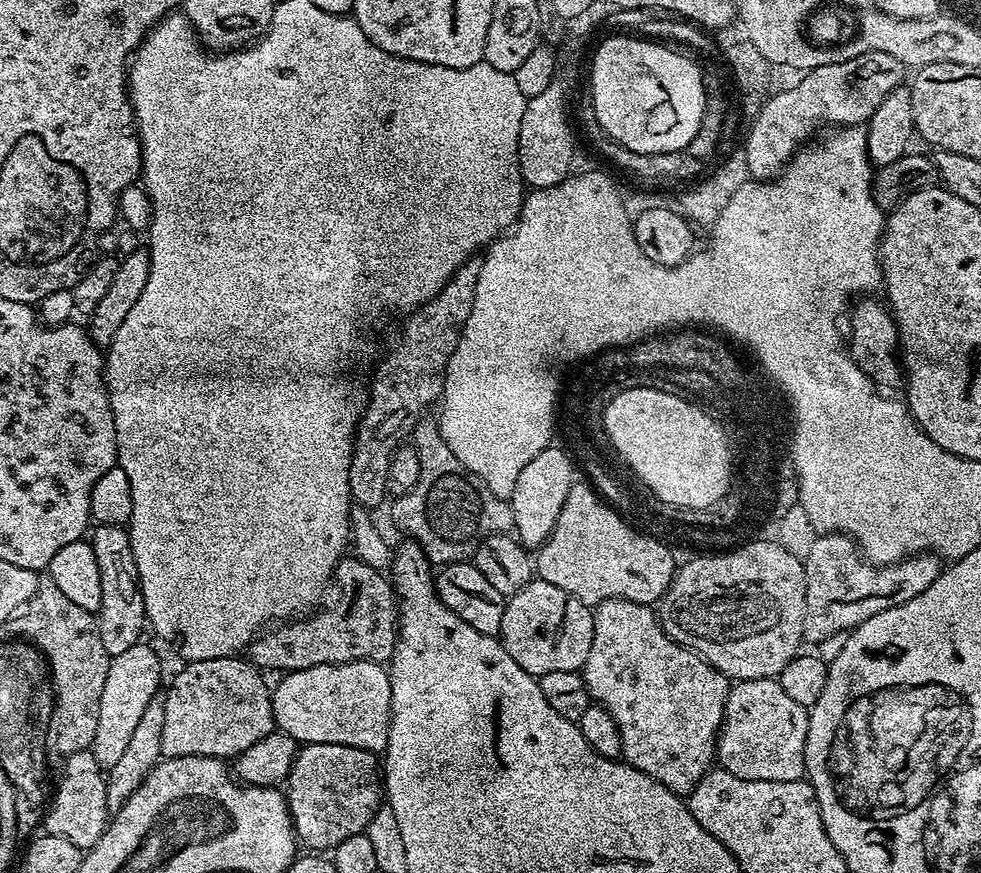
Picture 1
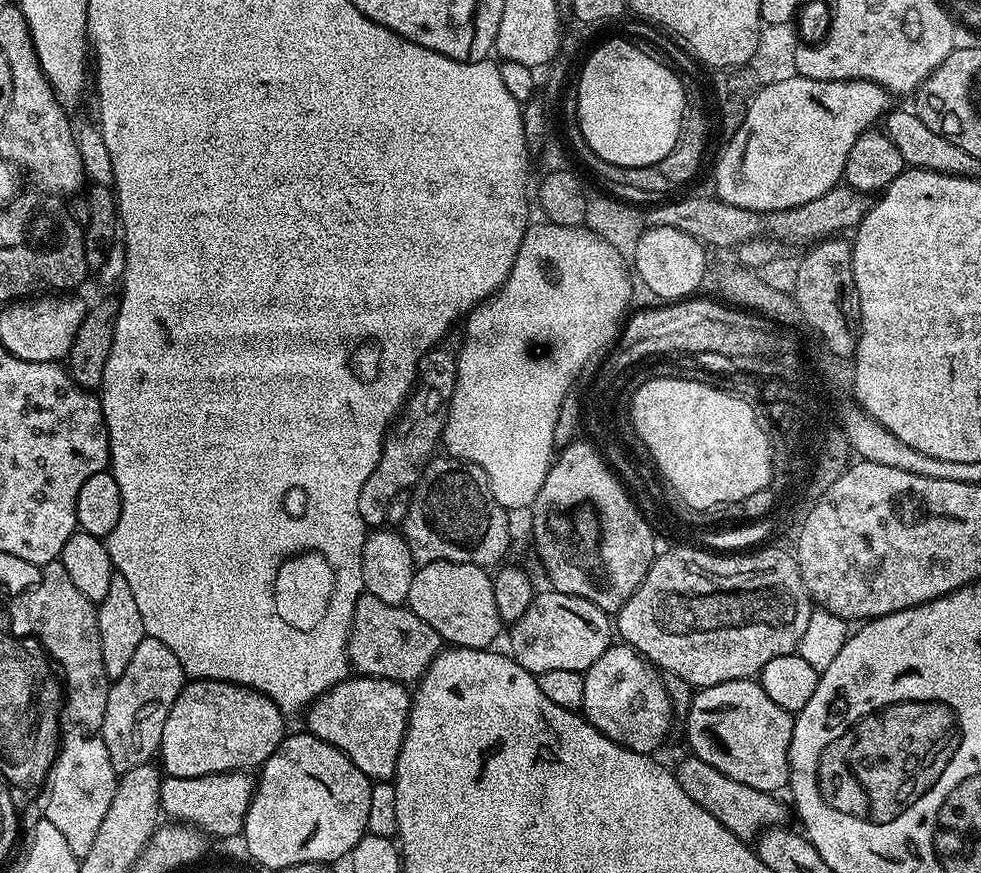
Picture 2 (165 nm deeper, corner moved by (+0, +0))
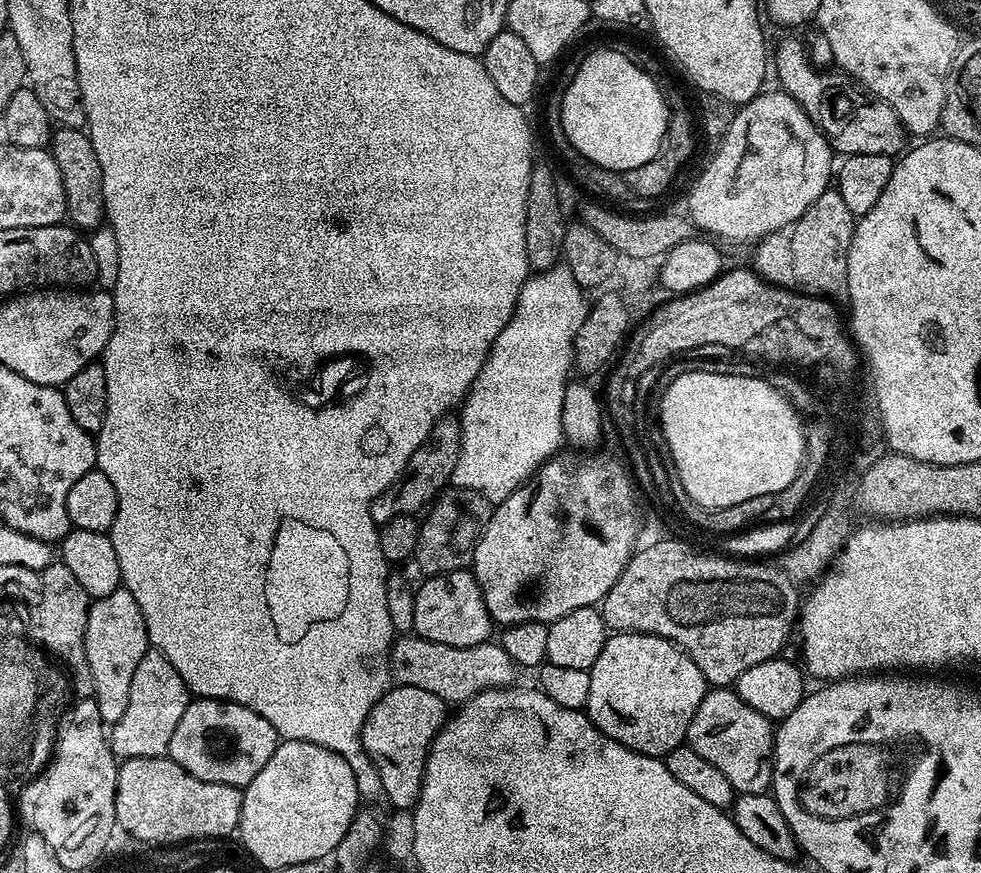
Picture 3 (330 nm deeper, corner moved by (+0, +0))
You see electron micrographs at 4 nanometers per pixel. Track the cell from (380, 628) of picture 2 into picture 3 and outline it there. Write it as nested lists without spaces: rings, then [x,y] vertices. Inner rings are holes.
[[[400,634],[393,639],[390,667],[397,685],[430,690],[430,694],[438,694],[438,698],[442,698],[448,706],[459,706],[488,688],[509,687],[518,673],[518,665],[499,643],[459,648],[446,646],[442,642],[430,642],[415,634]]]

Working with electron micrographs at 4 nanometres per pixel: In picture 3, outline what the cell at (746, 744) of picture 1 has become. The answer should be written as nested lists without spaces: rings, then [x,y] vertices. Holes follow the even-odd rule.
[[[716,686],[708,690],[689,724],[687,747],[694,749],[710,766],[718,766],[726,774],[733,790],[740,794],[762,794],[772,787],[772,750],[774,747],[774,724],[752,706],[746,706],[731,687]]]

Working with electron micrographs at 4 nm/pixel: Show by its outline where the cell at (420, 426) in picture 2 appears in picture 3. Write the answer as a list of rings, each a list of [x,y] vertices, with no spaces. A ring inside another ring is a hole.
[[[445,414],[432,427],[432,435],[414,455],[406,469],[406,475],[391,490],[372,499],[370,514],[377,526],[390,522],[398,515],[413,515],[427,509],[432,501],[449,487],[460,453],[460,421],[455,415]]]

